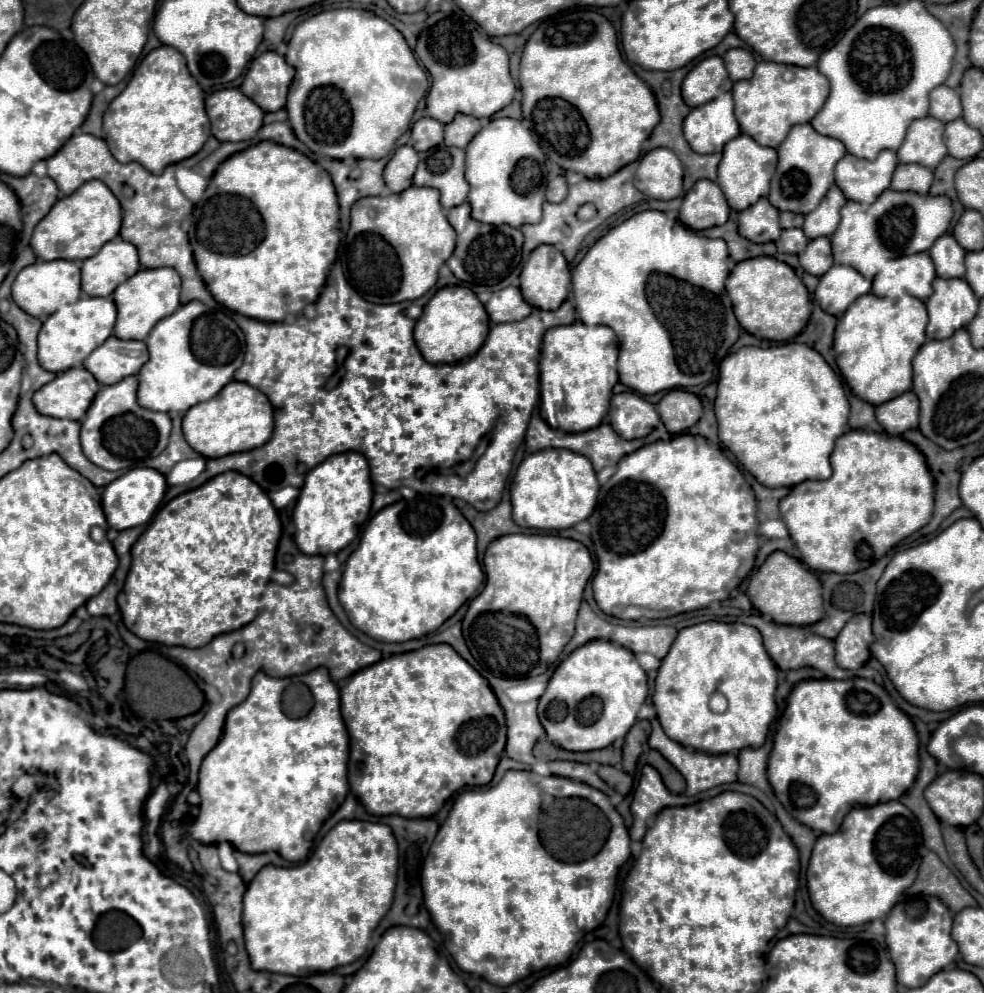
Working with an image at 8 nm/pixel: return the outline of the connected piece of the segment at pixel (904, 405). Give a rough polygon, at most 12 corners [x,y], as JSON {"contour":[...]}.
{"contour":[[913,391],[877,405],[889,435],[917,429],[919,399]]}

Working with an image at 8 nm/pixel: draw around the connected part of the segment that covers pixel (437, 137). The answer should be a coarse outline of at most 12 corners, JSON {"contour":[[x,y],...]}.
{"contour":[[421,117],[411,129],[411,145],[429,151],[443,141],[443,123]]}

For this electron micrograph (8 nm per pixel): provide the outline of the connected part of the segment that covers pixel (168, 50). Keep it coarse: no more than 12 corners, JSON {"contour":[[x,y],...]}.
{"contour":[[175,47],[139,63],[105,111],[119,163],[153,175],[211,135]]}

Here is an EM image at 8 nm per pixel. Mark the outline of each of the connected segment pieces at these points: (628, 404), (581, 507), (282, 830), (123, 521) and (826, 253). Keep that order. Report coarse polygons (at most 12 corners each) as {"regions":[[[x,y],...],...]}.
{"regions":[[[633,391],[613,395],[609,423],[623,439],[659,425],[655,405]],[[543,449],[511,481],[521,527],[567,529],[593,513],[585,455]],[[325,667],[265,671],[199,771],[189,835],[305,861],[349,791]],[[149,467],[131,469],[103,491],[109,527],[151,521],[167,489]],[[829,237],[811,239],[799,263],[821,277],[833,265]]]}

